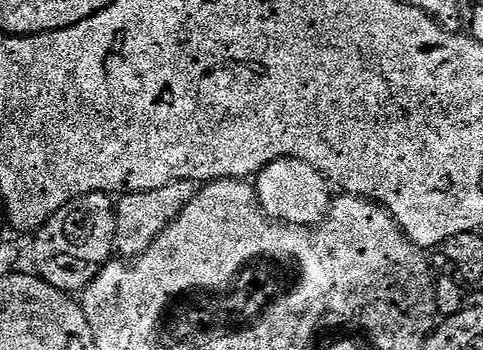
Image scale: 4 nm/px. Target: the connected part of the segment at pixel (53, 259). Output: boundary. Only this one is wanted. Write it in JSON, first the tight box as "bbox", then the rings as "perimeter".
{"bbox":[34,194,116,292],"perimeter":[[[83,194],[72,202],[66,202],[40,230],[34,231],[34,273],[53,288],[82,292],[99,274],[101,267],[112,261],[115,250],[115,208],[116,203],[109,194]]]}

